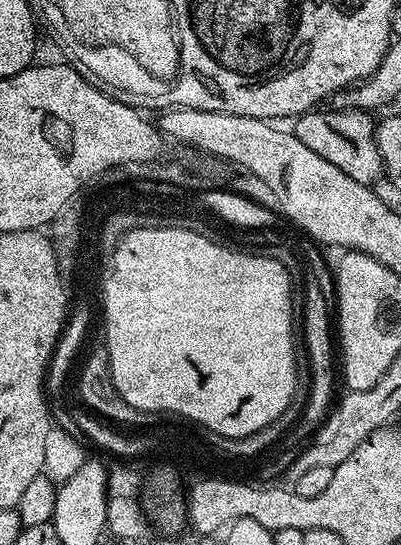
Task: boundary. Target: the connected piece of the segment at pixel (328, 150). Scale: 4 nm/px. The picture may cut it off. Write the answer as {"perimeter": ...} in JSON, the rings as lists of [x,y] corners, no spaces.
{"perimeter":[[[313,109],[311,111],[307,111],[306,114],[299,116],[295,120],[296,126],[294,126],[295,135],[298,137],[298,140],[302,141],[303,145],[306,145],[307,148],[312,149],[314,153],[318,153],[318,156],[322,157],[325,161],[330,161],[335,168],[340,169],[347,176],[352,177],[354,181],[362,182],[365,184],[375,184],[375,179],[378,180],[384,174],[384,166],[382,165],[382,157],[378,153],[378,145],[376,144],[376,123],[374,122],[373,116],[366,111],[358,111],[355,109],[339,109],[340,111],[324,111],[325,109]]]}

